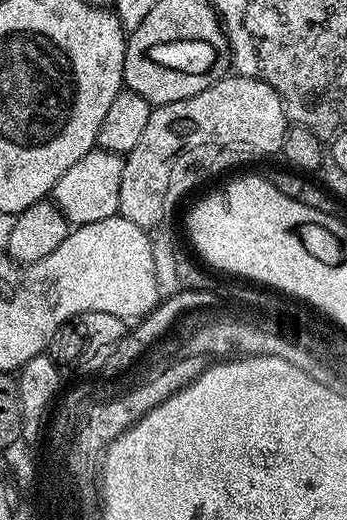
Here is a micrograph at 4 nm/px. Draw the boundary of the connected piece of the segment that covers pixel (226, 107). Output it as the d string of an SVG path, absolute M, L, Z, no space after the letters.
M222 75L214 84L207 86L203 94L195 94L195 98L158 104L150 111L143 135L124 157L123 182L119 182L117 210L120 216L127 218L127 222L135 222L135 226L146 230L158 226L163 218L174 215L177 203L208 176L219 175L236 160L253 160L256 156L276 157L280 153L287 131L287 117L285 104L279 94L262 80L228 75Z

